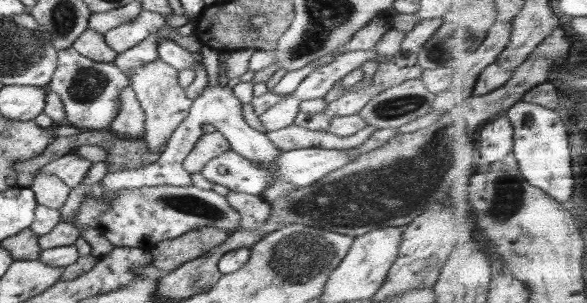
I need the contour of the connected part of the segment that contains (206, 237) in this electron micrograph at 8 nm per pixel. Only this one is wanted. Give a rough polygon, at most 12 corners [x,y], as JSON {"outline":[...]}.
{"outline":[[203,226],[149,249],[163,272],[199,258],[228,235]]}

